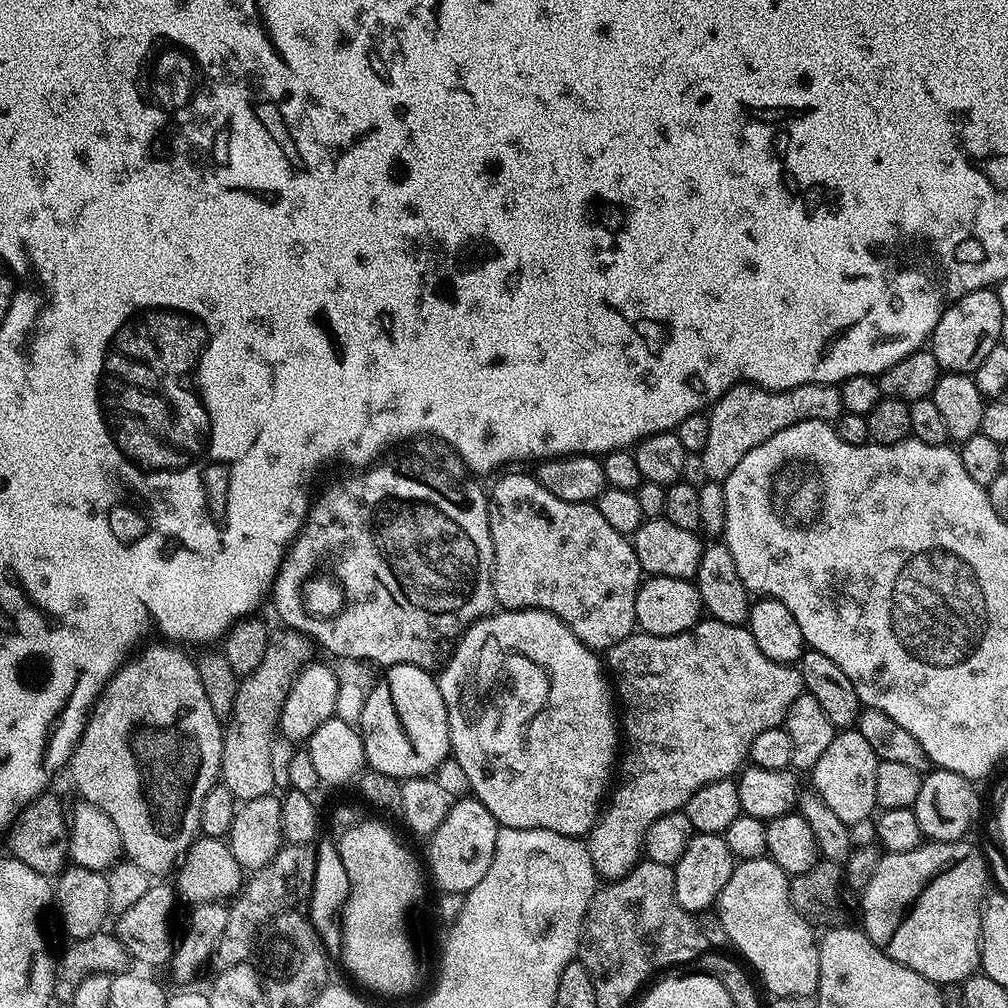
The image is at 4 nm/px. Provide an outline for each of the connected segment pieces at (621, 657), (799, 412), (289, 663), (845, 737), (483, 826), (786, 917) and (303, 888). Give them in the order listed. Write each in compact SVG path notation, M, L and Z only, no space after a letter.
M702 618L688 632L674 634L673 636L655 636L649 632L633 631L632 635L627 636L622 642L618 642L614 647L607 649L606 668L614 681L614 692L618 697L619 707L622 709L622 736L623 739L624 736L628 739L628 753L625 756L623 753L622 763L618 768L619 775L620 772L624 775L624 785L616 793L614 793L615 791L611 793L610 803L603 809L602 815L596 821L595 828L588 833L586 843L597 873L605 881L611 882L620 880L630 869L636 867L642 856L646 830L650 830L650 826L654 826L654 822L658 822L658 818L662 818L671 812L681 811L684 803L698 790L702 790L702 786L706 786L710 782L735 777L741 771L742 765L749 759L748 751L754 742L754 738L758 738L758 734L762 734L762 730L770 730L783 725L784 719L788 717L790 706L794 706L796 699L804 692L804 680L800 677L799 667L774 662L770 658L766 658L766 654L762 654L762 650L758 650L758 642L754 642L752 633L748 631L747 627L727 624L711 618Z
M747 382L734 385L720 395L720 399L711 405L710 411L707 413L710 434L706 438L706 446L702 455L708 479L724 481L730 474L730 470L734 470L734 466L738 466L738 462L742 462L742 458L746 458L746 454L750 454L750 450L754 450L754 446L762 446L762 442L766 442L766 438L778 434L778 430L786 430L786 426L794 426L798 422L807 420L834 422L843 411L840 390L834 384L803 384L797 388L788 388L784 392L770 392L766 388L758 387L757 384Z
M280 626L277 629L277 632L275 629L269 635L262 662L258 662L256 669L239 681L233 708L223 725L224 745L220 775L230 794L234 794L240 802L273 795L276 784L271 774L270 750L274 739L274 725L294 678L313 659L313 641L293 628Z
M840 730L834 742L826 746L822 758L818 758L818 762L810 769L811 785L838 818L850 826L854 822L869 819L877 811L874 774L878 774L879 765L874 750L870 750L870 742L866 742L858 730Z
M460 798L453 803L451 810L442 818L442 826L434 830L428 844L428 868L436 879L441 893L459 892L466 894L482 878L486 878L486 870L490 870L492 859L496 857L496 843L500 828L496 819L475 798Z
M770 859L763 860L741 860L739 863L735 865L732 869L732 873L730 874L730 882L726 882L726 886L722 890L722 894L720 895L720 899L718 901L718 909L720 908L720 924L724 927L724 932L726 935L732 939L732 944L737 948L738 951L741 952L742 955L745 956L746 959L752 963L751 971L755 973L758 977L760 975L759 983L769 988L773 993L771 994L773 997L779 998L782 996L798 996L801 998L808 998L815 993L816 987L818 986L818 978L820 977L820 946L818 943L817 933L812 933L812 928L807 919L800 915L800 912L797 908L792 905L792 900L788 896L788 885L790 883L790 877L788 873L782 871L775 862Z
M285 843L278 854L266 866L255 869L247 877L242 891L231 901L226 930L222 933L222 942L218 942L214 953L217 969L233 968L245 963L248 955L253 955L256 931L263 929L272 917L280 912L295 909L311 897L316 873L316 848L312 844Z

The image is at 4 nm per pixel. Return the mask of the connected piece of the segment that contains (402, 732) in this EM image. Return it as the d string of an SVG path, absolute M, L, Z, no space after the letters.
M393 664L382 678L377 679L362 706L358 731L364 738L364 758L374 772L392 776L401 782L415 776L432 776L443 760L449 759L452 743L448 733L446 702L440 693L437 677L427 668L413 664Z

